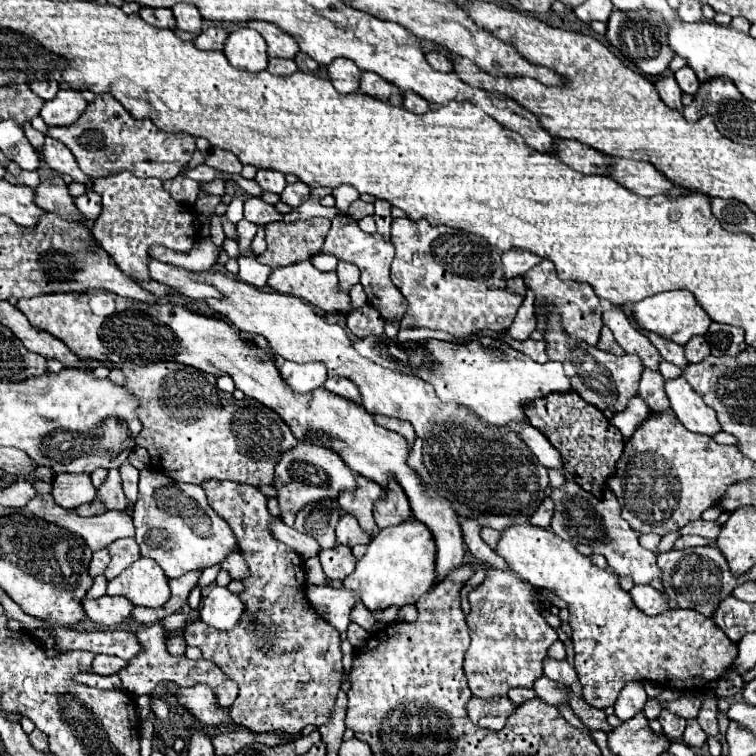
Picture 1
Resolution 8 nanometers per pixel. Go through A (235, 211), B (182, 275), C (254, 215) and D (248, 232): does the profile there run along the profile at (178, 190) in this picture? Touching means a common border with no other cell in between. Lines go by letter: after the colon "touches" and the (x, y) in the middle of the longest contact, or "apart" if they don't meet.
A: apart
B: apart
C: apart
D: apart

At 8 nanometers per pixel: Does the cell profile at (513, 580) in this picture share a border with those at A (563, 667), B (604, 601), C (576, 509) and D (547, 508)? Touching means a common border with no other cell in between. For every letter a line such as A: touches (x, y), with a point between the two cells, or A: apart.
A: touches (542, 666)
B: touches (523, 578)
C: apart
D: apart

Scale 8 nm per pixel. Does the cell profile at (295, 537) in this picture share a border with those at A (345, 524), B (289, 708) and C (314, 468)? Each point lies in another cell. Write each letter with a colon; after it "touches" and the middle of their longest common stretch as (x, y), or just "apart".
A: apart
B: touches (283, 542)
C: touches (284, 523)

